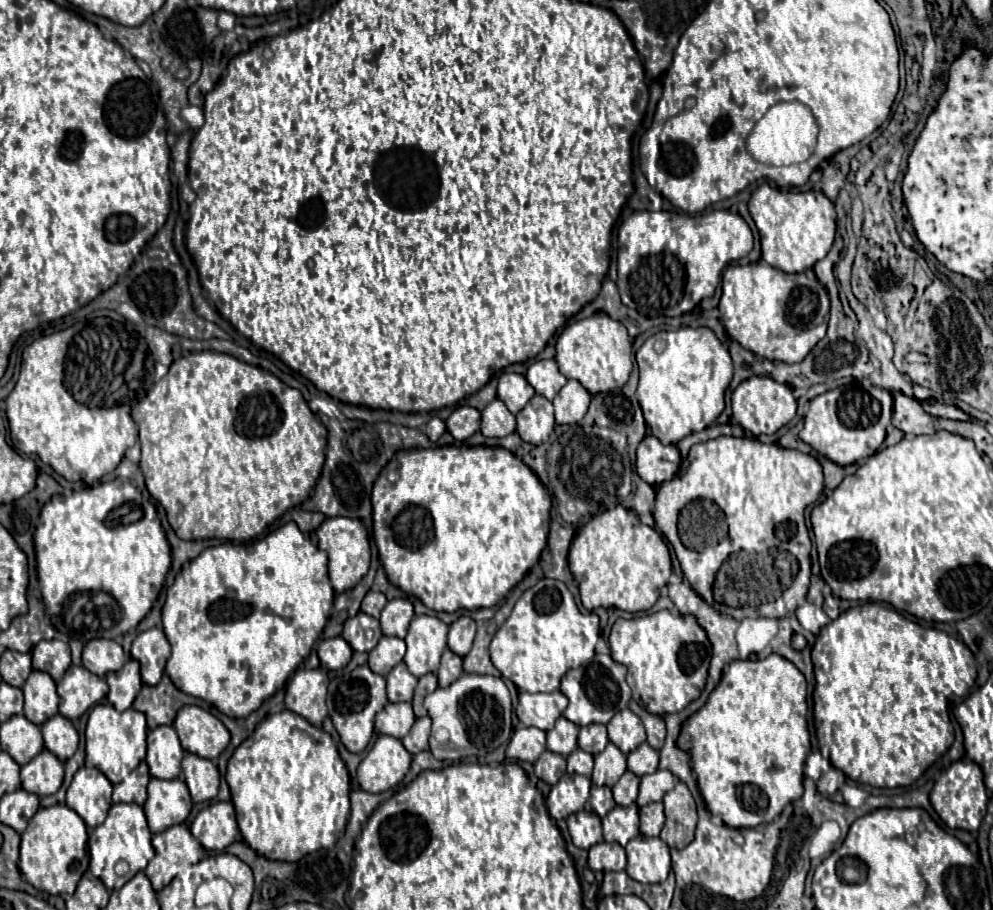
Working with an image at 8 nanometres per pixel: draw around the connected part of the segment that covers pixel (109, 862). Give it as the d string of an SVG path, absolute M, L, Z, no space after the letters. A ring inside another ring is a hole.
M112 804L108 818L104 820L104 824L100 824L98 828L94 828L94 832L90 834L90 872L100 878L108 890L120 890L120 886L124 886L124 882L128 882L136 872L144 870L148 860L154 856L154 848L150 844L150 830L148 830L148 822L144 816L142 806L138 804ZM124 860L128 862L128 878L120 878L116 874L116 864Z

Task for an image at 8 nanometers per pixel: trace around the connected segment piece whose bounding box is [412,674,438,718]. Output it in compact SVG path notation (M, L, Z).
M424 674L422 678L418 678L418 686L416 686L416 694L414 694L414 714L418 716L418 718L422 718L422 716L426 716L428 712L424 710L424 706L422 706L422 700L424 700L424 696L426 694L430 694L432 690L436 690L438 688L438 680L436 680L436 676L434 674Z

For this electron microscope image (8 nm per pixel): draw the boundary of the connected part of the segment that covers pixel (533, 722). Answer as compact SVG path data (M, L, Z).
M556 690L550 694L520 692L516 714L524 726L536 726L540 730L552 730L556 718L566 710L568 698Z

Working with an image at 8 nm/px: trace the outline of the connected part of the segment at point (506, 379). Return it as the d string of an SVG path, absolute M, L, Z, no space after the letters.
M504 372L498 380L498 398L508 406L512 414L518 414L534 394L536 392L522 374Z

